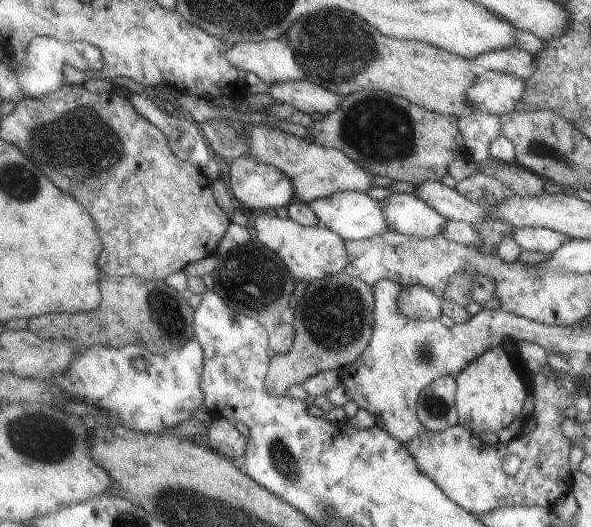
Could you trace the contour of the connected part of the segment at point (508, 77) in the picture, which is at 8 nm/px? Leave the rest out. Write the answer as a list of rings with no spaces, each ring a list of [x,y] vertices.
[[[481,72],[477,84],[469,90],[469,102],[477,112],[511,114],[527,94],[527,80],[507,72]]]

